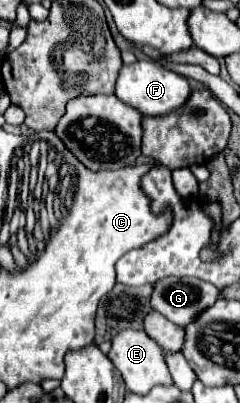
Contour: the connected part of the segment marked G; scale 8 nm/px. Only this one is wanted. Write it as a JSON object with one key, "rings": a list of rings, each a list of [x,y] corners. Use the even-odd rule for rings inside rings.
{"rings":[[[163,277],[153,285],[151,307],[179,327],[189,325],[219,299],[219,289],[195,277]]]}

